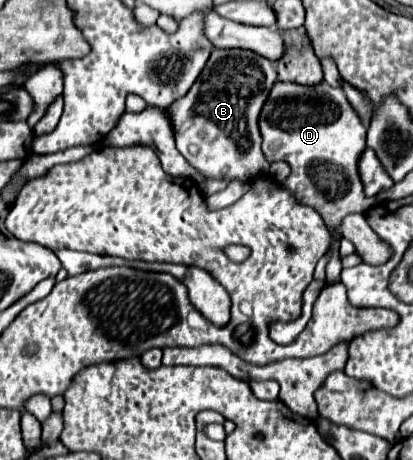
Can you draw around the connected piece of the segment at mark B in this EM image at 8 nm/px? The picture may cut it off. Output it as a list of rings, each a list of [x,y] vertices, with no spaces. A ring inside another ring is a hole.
[[[214,49],[190,91],[170,105],[168,115],[174,125],[176,147],[202,177],[250,181],[268,173],[270,163],[260,147],[258,113],[274,81],[272,61],[262,59],[262,55],[242,49]]]

